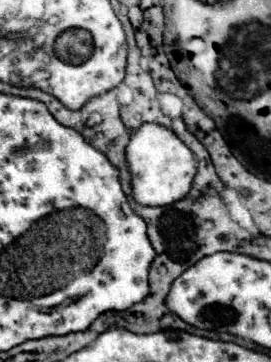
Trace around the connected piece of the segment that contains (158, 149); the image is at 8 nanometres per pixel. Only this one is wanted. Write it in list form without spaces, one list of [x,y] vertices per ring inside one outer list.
[[[141,124],[141,128],[131,136],[125,150],[127,166],[131,172],[133,198],[141,206],[169,206],[179,198],[185,198],[191,190],[195,178],[197,162],[195,154],[173,134],[173,130],[161,124]]]

